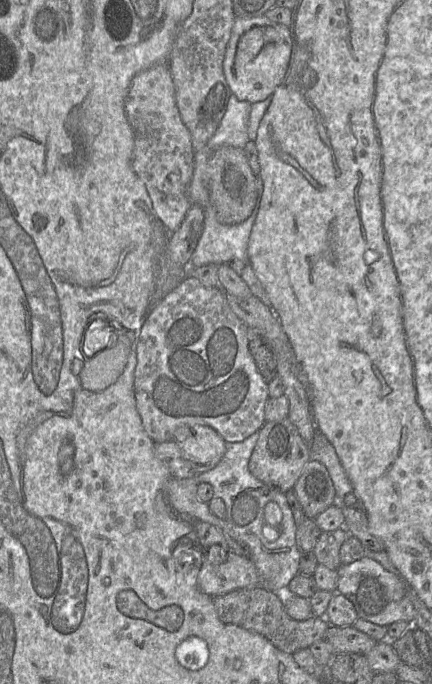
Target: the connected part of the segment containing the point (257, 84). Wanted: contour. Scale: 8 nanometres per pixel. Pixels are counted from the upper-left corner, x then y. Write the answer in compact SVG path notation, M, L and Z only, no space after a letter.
M264 16L235 17L223 61L223 73L231 94L250 105L272 96L286 76L291 52L289 27L271 22Z

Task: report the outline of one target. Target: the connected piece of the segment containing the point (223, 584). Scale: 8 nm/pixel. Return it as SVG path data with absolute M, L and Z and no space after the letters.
M203 551L203 562L197 576L199 589L211 597L227 594L237 589L259 587L255 565L248 556L227 551L227 558L221 564L214 564Z

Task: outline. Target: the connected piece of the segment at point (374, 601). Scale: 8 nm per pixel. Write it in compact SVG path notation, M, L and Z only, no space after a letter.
M363 557L337 568L336 592L345 596L354 606L360 619L373 624L386 626L397 621L413 624L415 609L408 595L408 585L398 574L383 568L375 560Z

